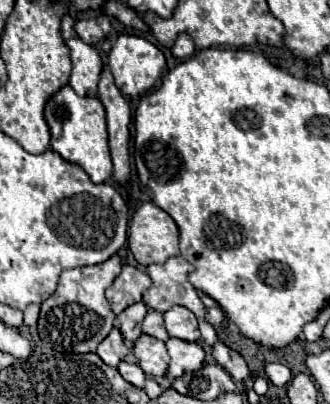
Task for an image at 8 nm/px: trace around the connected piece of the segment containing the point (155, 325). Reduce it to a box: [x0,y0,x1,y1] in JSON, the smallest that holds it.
[143,310,169,342]

